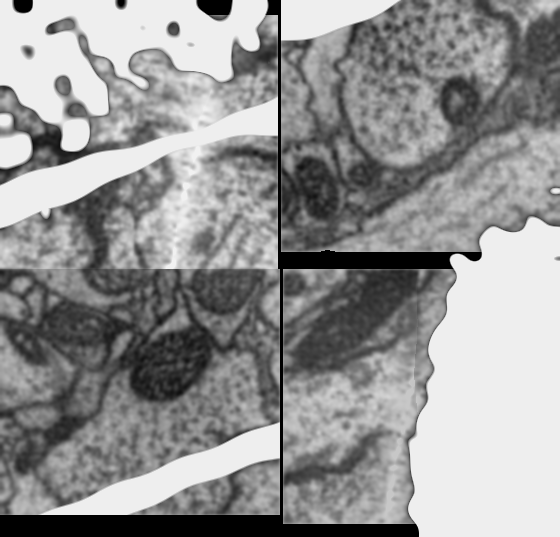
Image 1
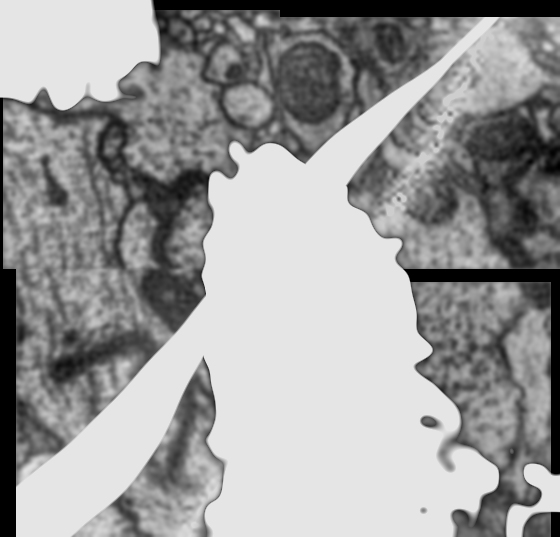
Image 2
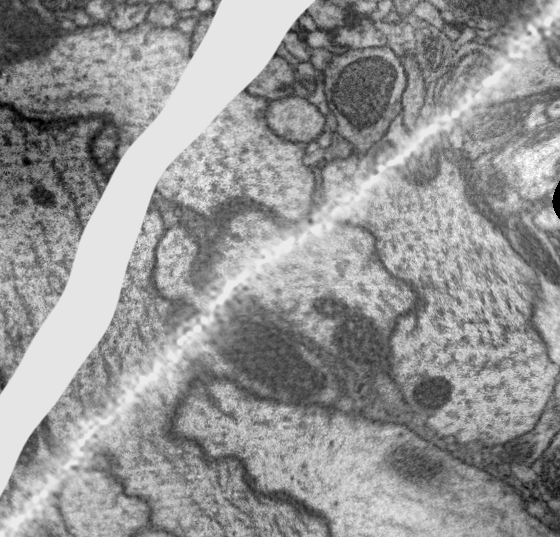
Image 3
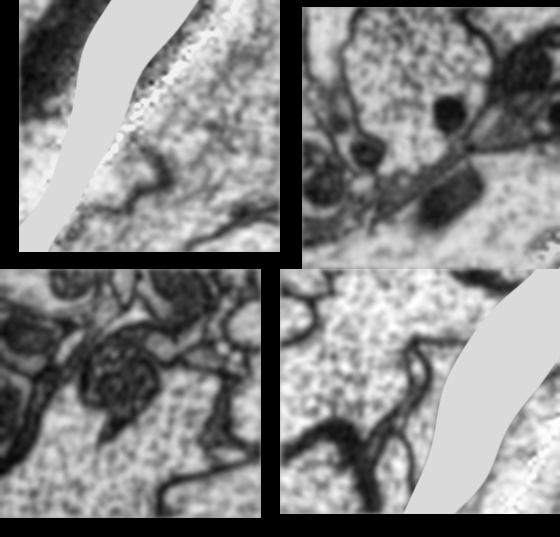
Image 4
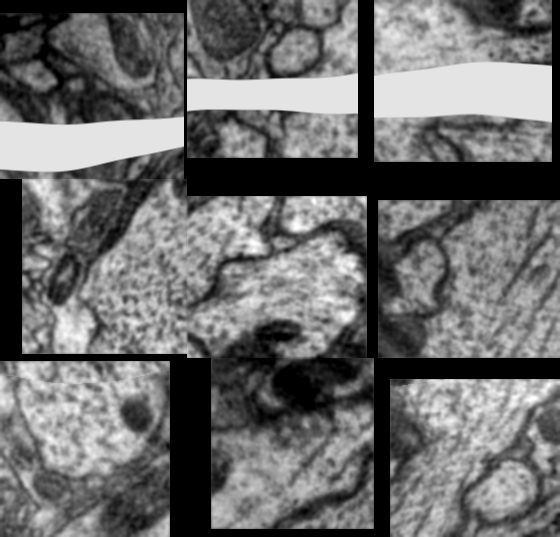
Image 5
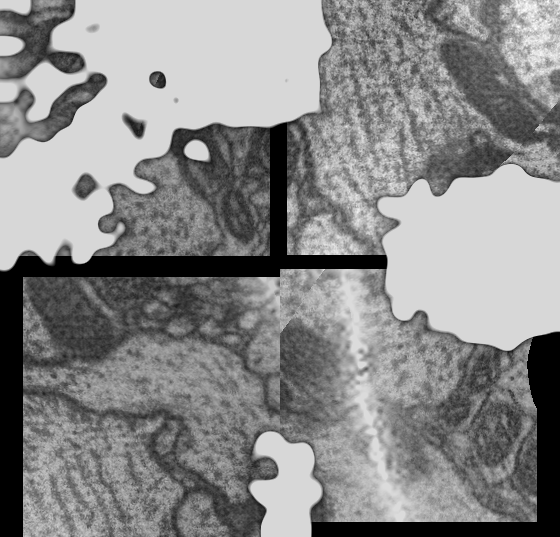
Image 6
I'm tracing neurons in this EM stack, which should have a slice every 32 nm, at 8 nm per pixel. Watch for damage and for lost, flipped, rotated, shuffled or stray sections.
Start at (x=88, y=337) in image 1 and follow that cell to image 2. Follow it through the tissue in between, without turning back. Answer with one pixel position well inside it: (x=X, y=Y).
(x=501, y=146)

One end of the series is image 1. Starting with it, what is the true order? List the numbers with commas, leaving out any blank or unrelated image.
1, 2, 3, 4, 5, 6

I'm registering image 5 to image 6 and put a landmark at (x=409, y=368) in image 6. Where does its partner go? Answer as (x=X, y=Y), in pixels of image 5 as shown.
(x=97, y=434)

